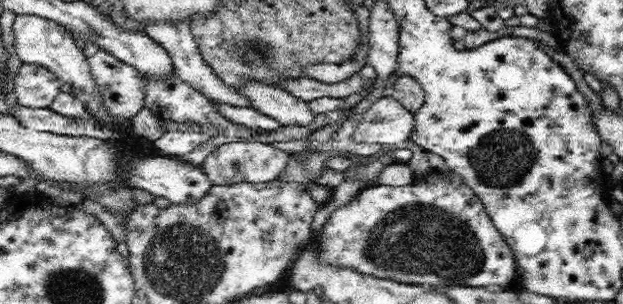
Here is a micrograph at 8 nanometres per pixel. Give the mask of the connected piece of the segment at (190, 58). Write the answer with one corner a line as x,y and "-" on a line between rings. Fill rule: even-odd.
180,23
179,25
150,24
146,26
146,34
152,37
152,40
159,42
172,55
176,67
175,75
182,82
186,82
187,85
190,85
194,90
198,90
214,103
228,104
236,108
249,106
250,101
235,87
226,84
204,60
202,53
198,50
196,41
194,41
191,29
188,28
186,23

